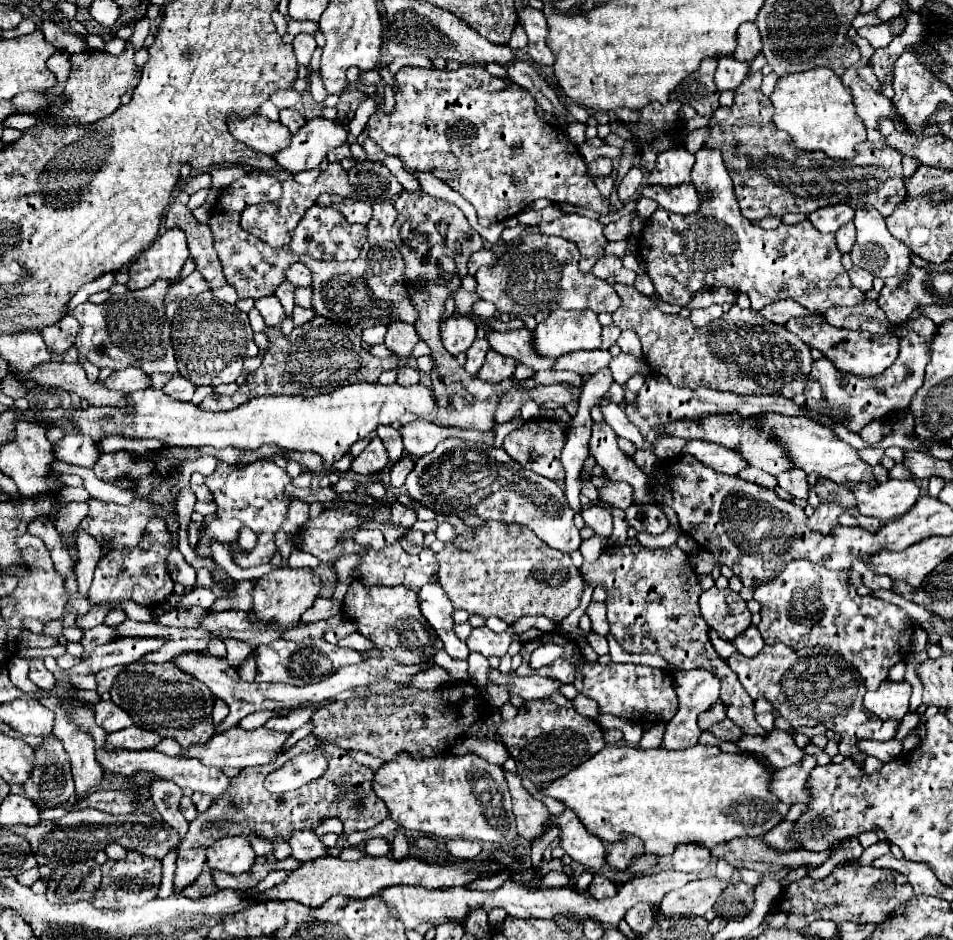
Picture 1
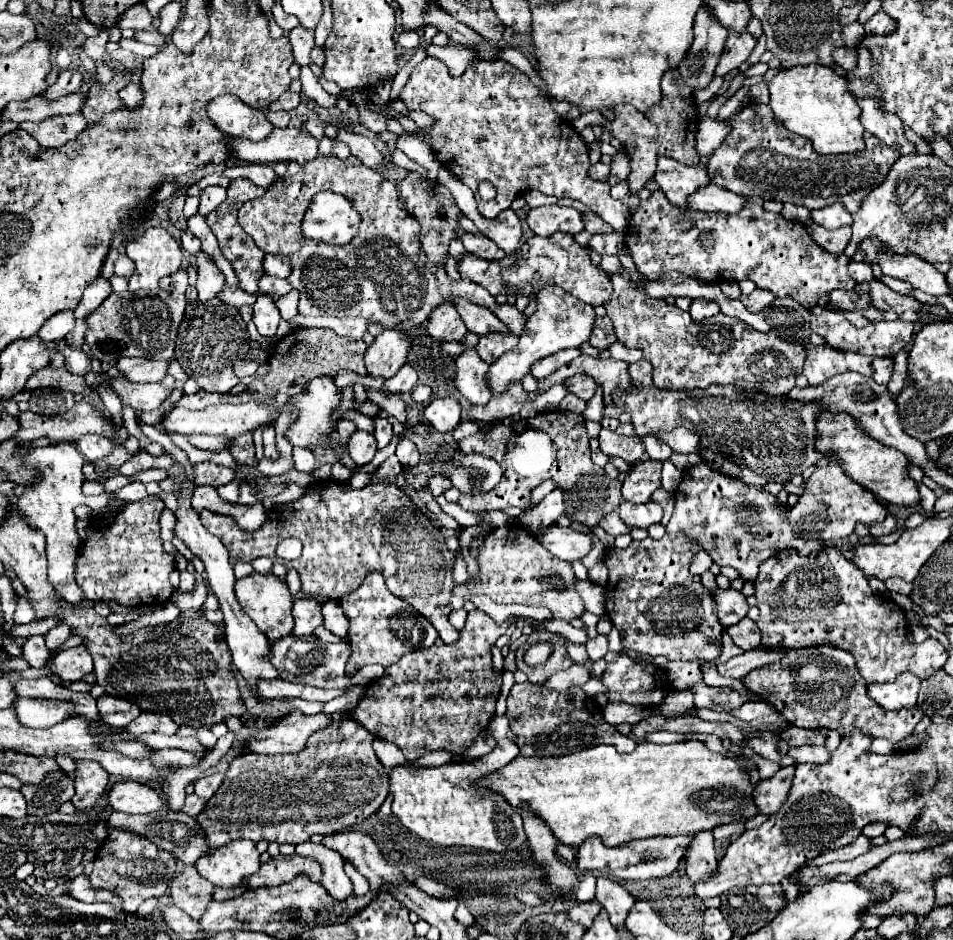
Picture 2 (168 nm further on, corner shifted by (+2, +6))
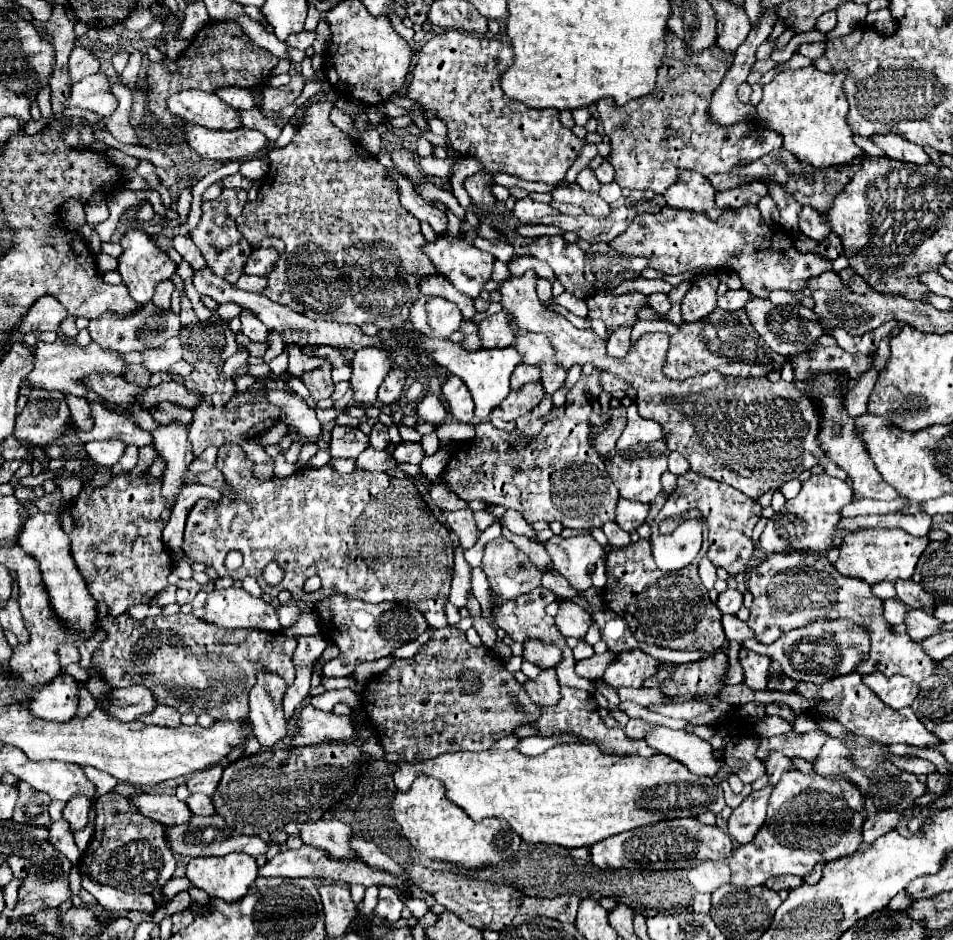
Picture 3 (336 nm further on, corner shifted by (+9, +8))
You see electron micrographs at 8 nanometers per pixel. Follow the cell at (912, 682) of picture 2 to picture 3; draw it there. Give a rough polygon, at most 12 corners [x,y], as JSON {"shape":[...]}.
{"shape":[[908,676],[862,678],[886,706],[910,706],[920,686]]}

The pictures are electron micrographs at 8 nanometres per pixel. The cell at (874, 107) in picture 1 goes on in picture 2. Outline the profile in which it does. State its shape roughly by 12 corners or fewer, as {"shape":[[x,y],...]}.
{"shape":[[855,98],[867,132],[901,154],[915,152],[881,98]]}

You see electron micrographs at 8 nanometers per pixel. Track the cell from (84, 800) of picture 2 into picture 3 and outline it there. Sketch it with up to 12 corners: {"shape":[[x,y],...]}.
{"shape":[[72,796],[62,816],[70,830],[88,824],[92,802],[86,796]]}

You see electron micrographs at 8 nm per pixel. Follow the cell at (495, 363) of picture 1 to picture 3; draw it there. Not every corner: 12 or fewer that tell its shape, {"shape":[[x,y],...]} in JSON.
{"shape":[[504,310],[478,324],[482,348],[514,344],[514,332]]}

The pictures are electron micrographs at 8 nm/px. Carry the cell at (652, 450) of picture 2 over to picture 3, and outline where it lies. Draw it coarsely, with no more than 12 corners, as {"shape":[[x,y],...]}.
{"shape":[[670,452],[668,466],[676,476],[690,470],[678,452]]}

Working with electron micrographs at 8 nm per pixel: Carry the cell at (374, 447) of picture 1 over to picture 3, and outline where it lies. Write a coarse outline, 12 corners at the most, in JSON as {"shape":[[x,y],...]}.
{"shape":[[334,426],[332,458],[358,458],[368,436],[358,426]]}

